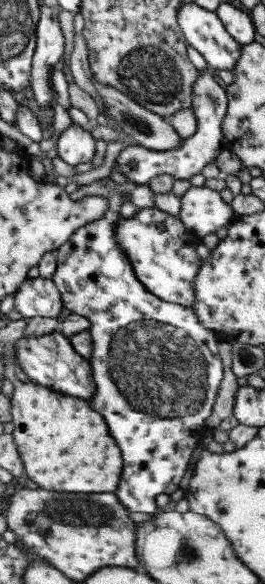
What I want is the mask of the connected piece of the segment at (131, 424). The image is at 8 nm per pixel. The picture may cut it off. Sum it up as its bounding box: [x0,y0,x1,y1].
[52,179,225,514]

